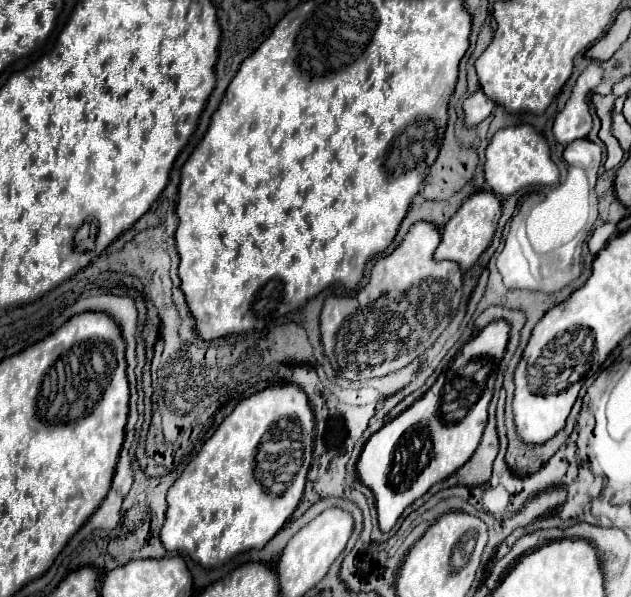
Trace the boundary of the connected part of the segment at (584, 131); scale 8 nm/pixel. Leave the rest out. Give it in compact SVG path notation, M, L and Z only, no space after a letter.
M592 62L576 80L572 94L566 102L566 106L556 114L554 120L554 138L560 144L570 144L572 140L586 138L592 128L592 116L590 116L590 96L592 90L602 82L602 68Z

